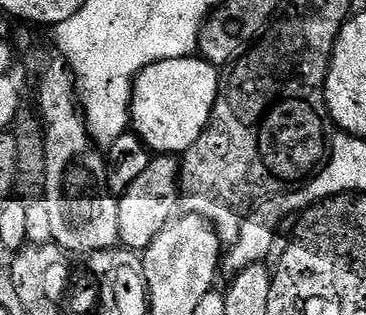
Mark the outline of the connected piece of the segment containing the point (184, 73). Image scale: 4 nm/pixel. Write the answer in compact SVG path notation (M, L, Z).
M200 56L187 58L168 58L147 67L133 84L133 105L131 107L131 126L143 139L150 151L158 155L184 155L199 140L204 130L209 129L209 117L221 93L222 79L217 78L218 67L212 66Z

